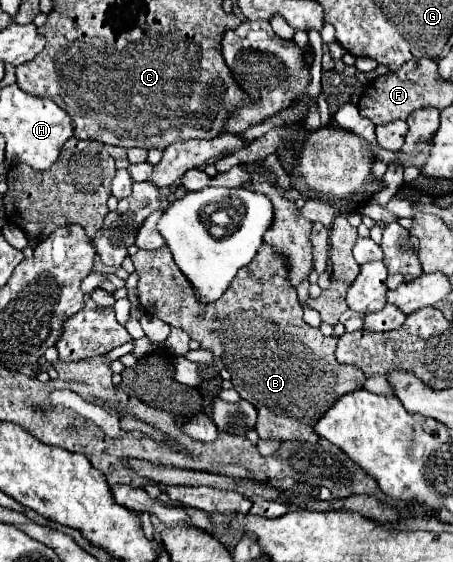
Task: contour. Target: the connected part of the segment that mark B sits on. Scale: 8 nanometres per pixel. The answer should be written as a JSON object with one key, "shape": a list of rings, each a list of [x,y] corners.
{"shape":[[[262,244],[258,256],[254,256],[254,260],[238,272],[230,288],[214,304],[198,304],[188,280],[174,264],[172,254],[166,246],[158,250],[138,250],[134,254],[134,266],[140,274],[138,290],[144,310],[158,310],[158,318],[162,318],[166,324],[186,330],[190,338],[200,342],[200,348],[222,358],[224,368],[232,374],[234,390],[240,394],[240,398],[252,402],[258,412],[256,432],[260,438],[318,442],[320,438],[312,430],[316,420],[342,394],[354,392],[364,386],[366,376],[362,370],[336,362],[336,338],[324,336],[320,330],[308,326],[302,320],[302,308],[298,304],[296,290],[288,280],[290,268],[286,260],[282,260],[282,256],[278,256],[278,252],[274,252],[268,244]]]}

